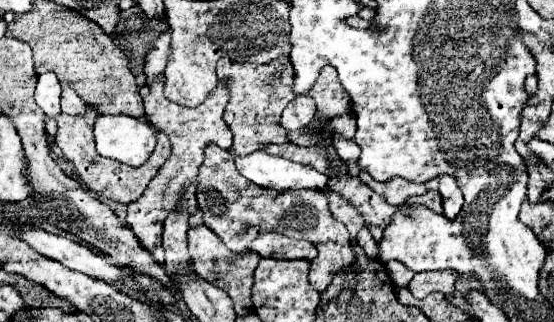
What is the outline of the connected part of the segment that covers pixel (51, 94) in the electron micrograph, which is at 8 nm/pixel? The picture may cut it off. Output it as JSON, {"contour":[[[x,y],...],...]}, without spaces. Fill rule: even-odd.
{"contour":[[[55,73],[39,75],[39,83],[35,89],[35,101],[53,119],[57,117],[57,113],[61,113],[59,95],[61,95],[61,83],[59,83],[57,75]]]}

